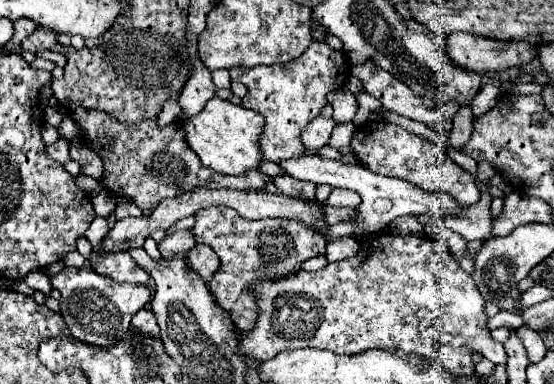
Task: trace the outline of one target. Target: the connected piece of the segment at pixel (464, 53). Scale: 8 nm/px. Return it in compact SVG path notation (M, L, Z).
M468 32L450 34L446 38L446 52L454 66L472 72L506 70L526 64L536 56L536 48L530 44L504 44Z

